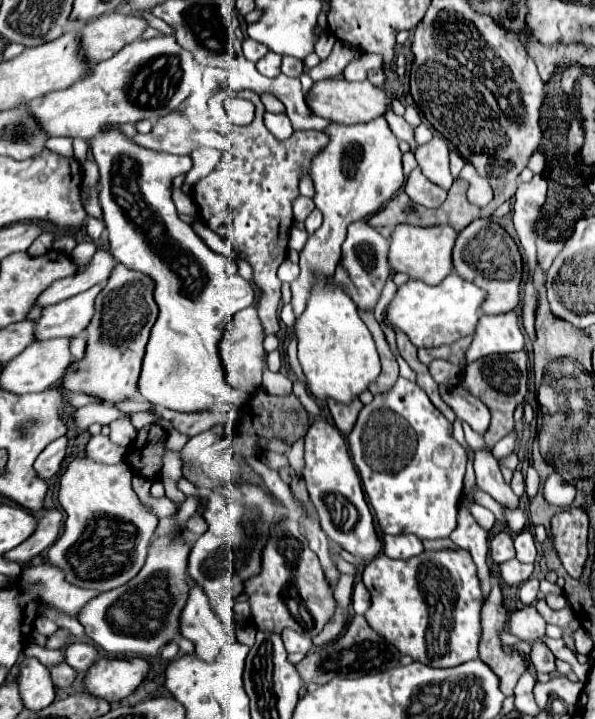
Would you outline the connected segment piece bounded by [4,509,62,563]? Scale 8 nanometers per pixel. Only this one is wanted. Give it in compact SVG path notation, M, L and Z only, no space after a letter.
M56 509L46 511L44 517L38 521L38 527L32 533L32 537L26 539L22 545L14 547L4 557L14 561L14 563L28 563L30 559L40 555L44 549L48 549L56 541L58 533L60 533L60 525L62 525L60 511L56 511Z

